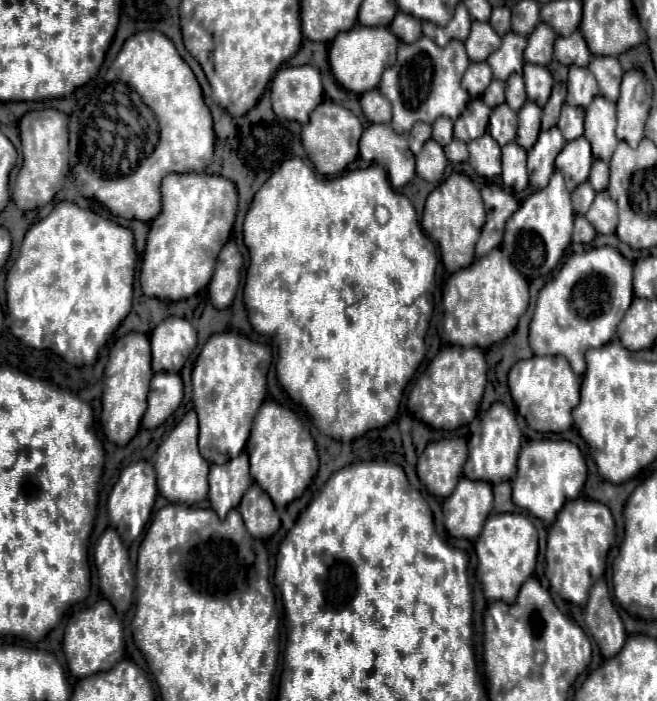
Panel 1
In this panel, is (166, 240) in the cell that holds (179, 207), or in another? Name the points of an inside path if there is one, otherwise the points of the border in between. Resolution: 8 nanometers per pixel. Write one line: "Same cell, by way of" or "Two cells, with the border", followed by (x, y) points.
Same cell, by way of (173, 224)

